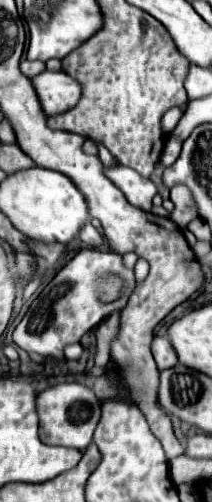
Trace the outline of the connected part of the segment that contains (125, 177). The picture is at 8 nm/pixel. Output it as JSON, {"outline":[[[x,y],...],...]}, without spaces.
{"outline":[[[114,165],[114,167],[104,167],[104,175],[118,187],[122,189],[124,197],[138,209],[150,211],[152,209],[152,197],[156,195],[156,185],[136,173],[130,167],[124,165]]]}

